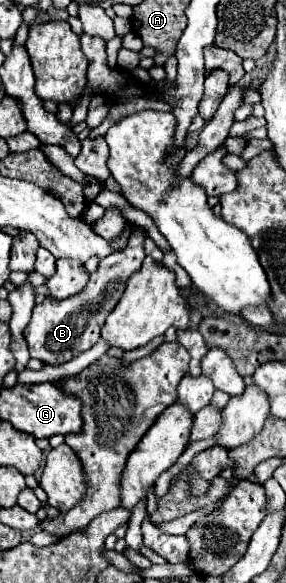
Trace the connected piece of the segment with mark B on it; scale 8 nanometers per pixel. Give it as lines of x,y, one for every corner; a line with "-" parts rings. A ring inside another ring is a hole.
137,229
123,251
111,253
109,257
99,261
97,271
91,273
89,283
75,297
67,297
63,301
55,301
53,297
47,297
43,303
35,305
31,321
23,331
31,357
37,357
47,365
59,365
71,361
75,355
87,351
99,341
105,317
113,311
113,305
117,305
119,297
123,295
125,283
131,277
131,273
135,273
145,259
143,241
145,241
145,231

